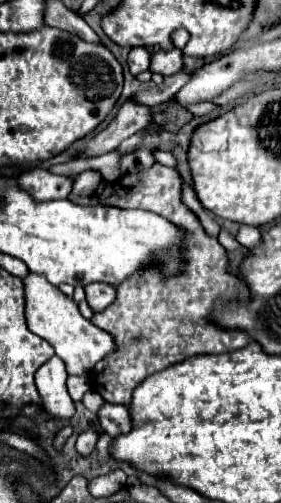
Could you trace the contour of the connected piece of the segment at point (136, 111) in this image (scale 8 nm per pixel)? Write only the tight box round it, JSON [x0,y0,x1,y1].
[85,99,153,157]

